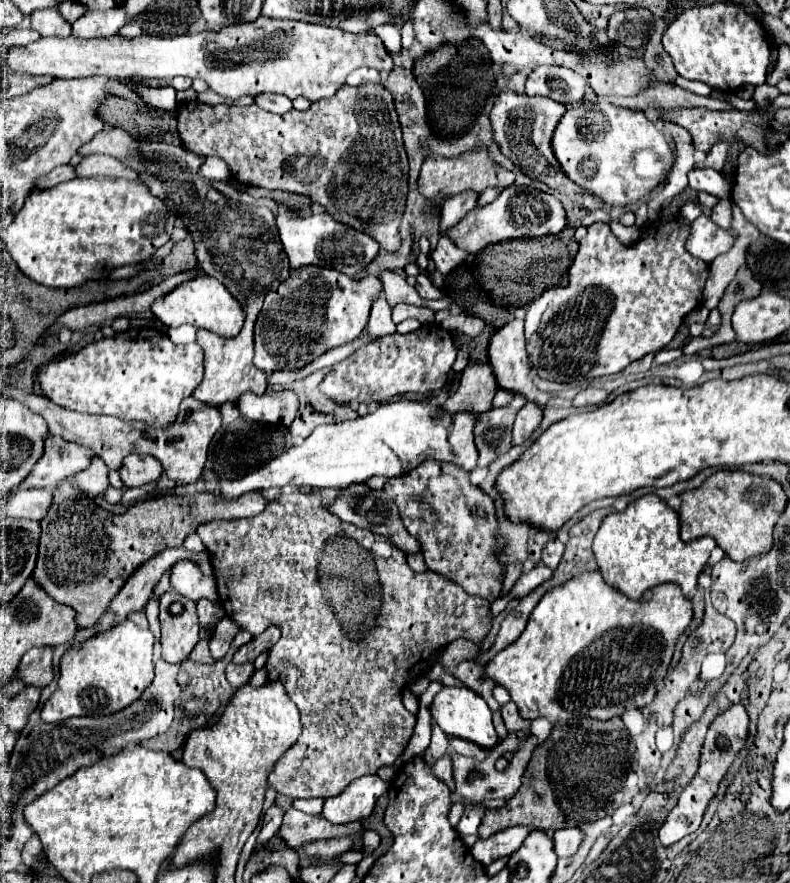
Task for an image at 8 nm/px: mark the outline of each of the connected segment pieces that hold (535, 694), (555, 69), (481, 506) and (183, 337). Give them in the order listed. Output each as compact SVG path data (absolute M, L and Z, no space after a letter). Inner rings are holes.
M583 572L581 576L565 582L565 586L549 590L549 594L541 598L541 602L531 612L525 632L487 664L487 676L507 688L511 700L519 708L521 718L525 720L535 720L541 716L551 720L551 724L573 718L609 720L631 708L641 710L655 698L657 688L663 684L669 670L675 644L691 620L691 600L677 584L659 584L647 590L641 600L633 602L609 586L601 572ZM629 602L635 604L633 620L621 612L621 608Z
M539 66L535 68L525 82L527 96L547 96L561 102L579 100L585 92L585 80L569 70L559 66Z
M429 460L401 478L389 478L383 492L395 500L407 532L419 540L429 570L489 602L501 596L505 564L499 562L499 552L507 538L499 534L493 498L469 482L467 470L455 462Z
M181 326L181 328L171 328L167 330L169 338L177 344L185 344L185 342L193 342L195 340L195 334L197 334L197 328L193 326Z

